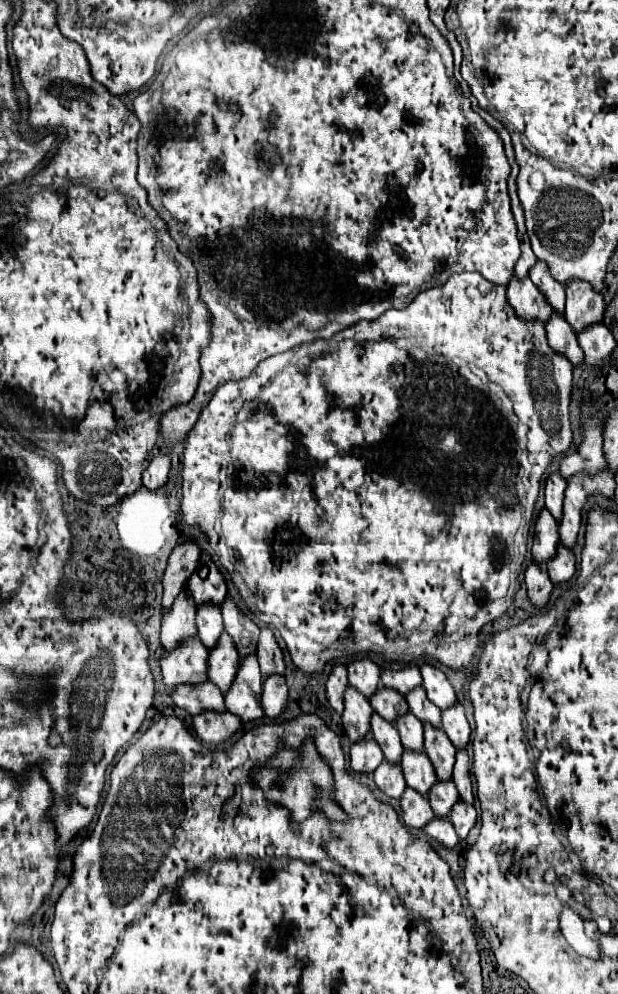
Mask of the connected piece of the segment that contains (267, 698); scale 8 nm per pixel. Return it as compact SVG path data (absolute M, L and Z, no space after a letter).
M269 676L263 682L263 696L261 696L261 704L263 710L269 718L279 718L285 710L287 710L287 702L289 702L289 692L287 692L287 684L283 676Z

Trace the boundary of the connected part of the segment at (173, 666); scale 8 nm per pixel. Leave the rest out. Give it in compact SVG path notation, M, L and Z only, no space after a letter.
M199 638L187 640L173 652L163 652L161 674L163 684L175 690L179 684L201 684L207 680L207 656Z

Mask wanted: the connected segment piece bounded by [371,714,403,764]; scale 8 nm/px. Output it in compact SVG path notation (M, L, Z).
M373 714L371 732L373 732L373 738L377 740L377 744L381 746L385 760L389 764L399 764L401 756L403 756L403 746L401 746L401 740L397 736L395 726L387 724L387 720L381 720L377 714Z

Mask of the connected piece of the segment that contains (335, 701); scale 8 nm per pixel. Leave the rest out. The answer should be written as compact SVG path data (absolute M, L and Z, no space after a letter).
M337 664L327 680L327 700L331 704L331 708L341 716L343 714L343 696L345 696L345 690L349 688L349 682L347 682L347 670L343 664Z

